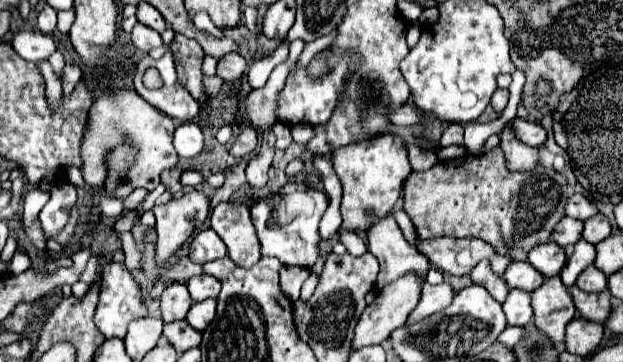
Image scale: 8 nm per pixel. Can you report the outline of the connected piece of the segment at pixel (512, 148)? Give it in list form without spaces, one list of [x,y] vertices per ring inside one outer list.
[[[505,127],[499,137],[501,137],[501,147],[505,151],[509,169],[521,171],[521,169],[531,169],[539,163],[539,149],[519,141],[511,127]]]

